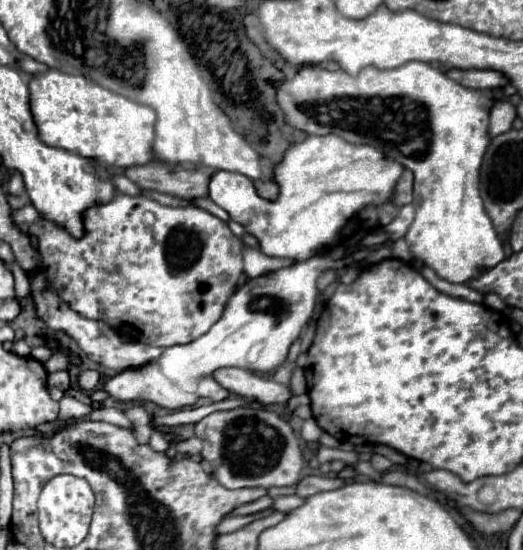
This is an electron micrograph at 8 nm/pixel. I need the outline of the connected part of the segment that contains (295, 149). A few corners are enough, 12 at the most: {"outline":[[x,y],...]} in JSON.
{"outline":[[335,134],[291,144],[275,200],[211,176],[209,198],[299,262],[363,208],[391,202],[403,164]]}

